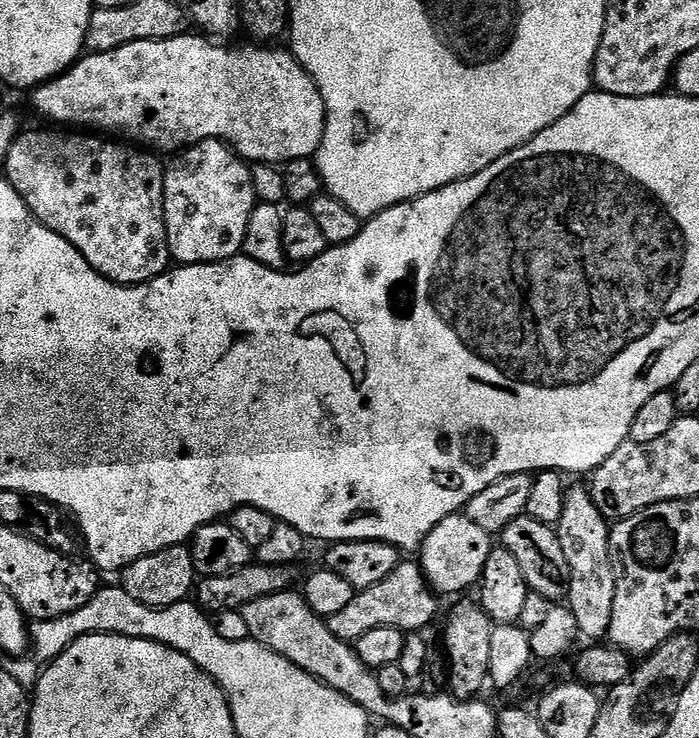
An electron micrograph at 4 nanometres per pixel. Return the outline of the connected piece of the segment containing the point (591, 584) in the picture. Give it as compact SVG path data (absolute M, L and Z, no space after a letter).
M587 487L567 489L566 506L562 506L562 518L556 533L562 542L562 554L566 554L566 562L570 566L570 591L566 606L574 614L583 639L588 639L588 642L603 641L614 614L618 564L610 539L610 521L598 510Z

